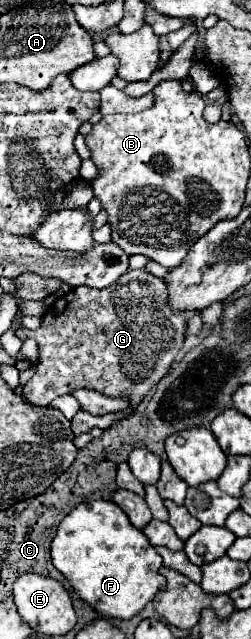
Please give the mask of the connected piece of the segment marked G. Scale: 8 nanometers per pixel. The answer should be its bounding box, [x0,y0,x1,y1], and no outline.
[16,270,186,436]

